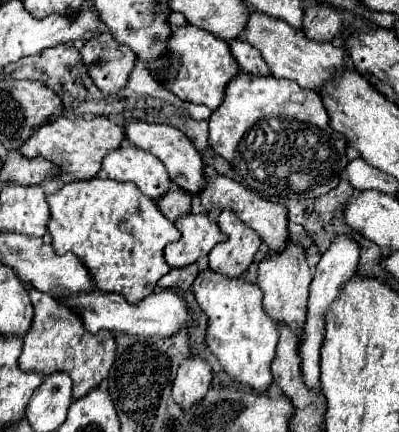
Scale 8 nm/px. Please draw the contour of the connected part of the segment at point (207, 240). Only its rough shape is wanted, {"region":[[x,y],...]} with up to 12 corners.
{"region":[[208,215],[176,221],[180,241],[164,249],[170,267],[188,267],[224,241]]}

